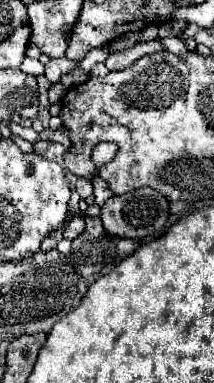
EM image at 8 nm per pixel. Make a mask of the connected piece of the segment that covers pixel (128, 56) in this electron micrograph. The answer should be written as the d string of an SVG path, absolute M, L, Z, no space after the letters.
M158 39L154 41L144 41L144 43L138 43L130 49L124 49L124 51L118 51L118 53L112 53L108 59L106 59L106 67L110 71L122 71L126 69L128 65L132 65L136 59L144 57L144 55L152 55L152 53L158 53L162 51L164 47L160 45Z

